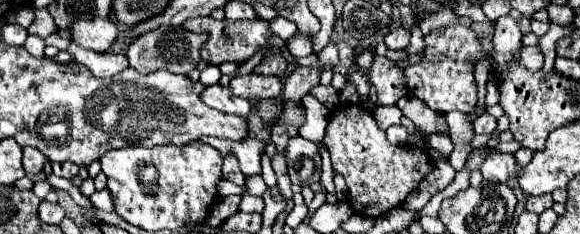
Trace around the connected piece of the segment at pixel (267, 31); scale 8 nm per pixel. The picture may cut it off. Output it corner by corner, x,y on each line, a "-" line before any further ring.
211,16
207,18
189,18
183,22
185,30
197,32
197,34
207,34
207,40
201,48
203,60
209,60
211,64
223,64
223,62
237,62
243,64
251,56
255,56
259,50
263,50
271,42
271,28
267,20
255,18
255,20
241,20
241,22
231,22
231,20
215,20

